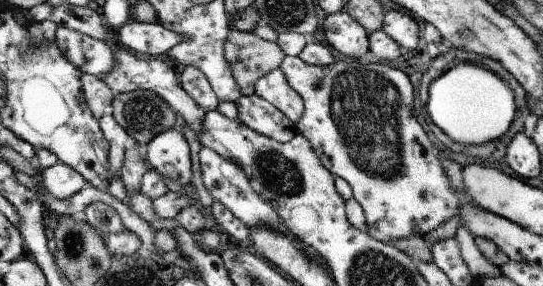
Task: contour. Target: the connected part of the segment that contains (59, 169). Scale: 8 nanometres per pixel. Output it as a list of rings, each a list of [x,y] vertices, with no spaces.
[[[61,161],[40,170],[41,183],[57,199],[69,199],[86,187],[86,179],[75,168]]]

